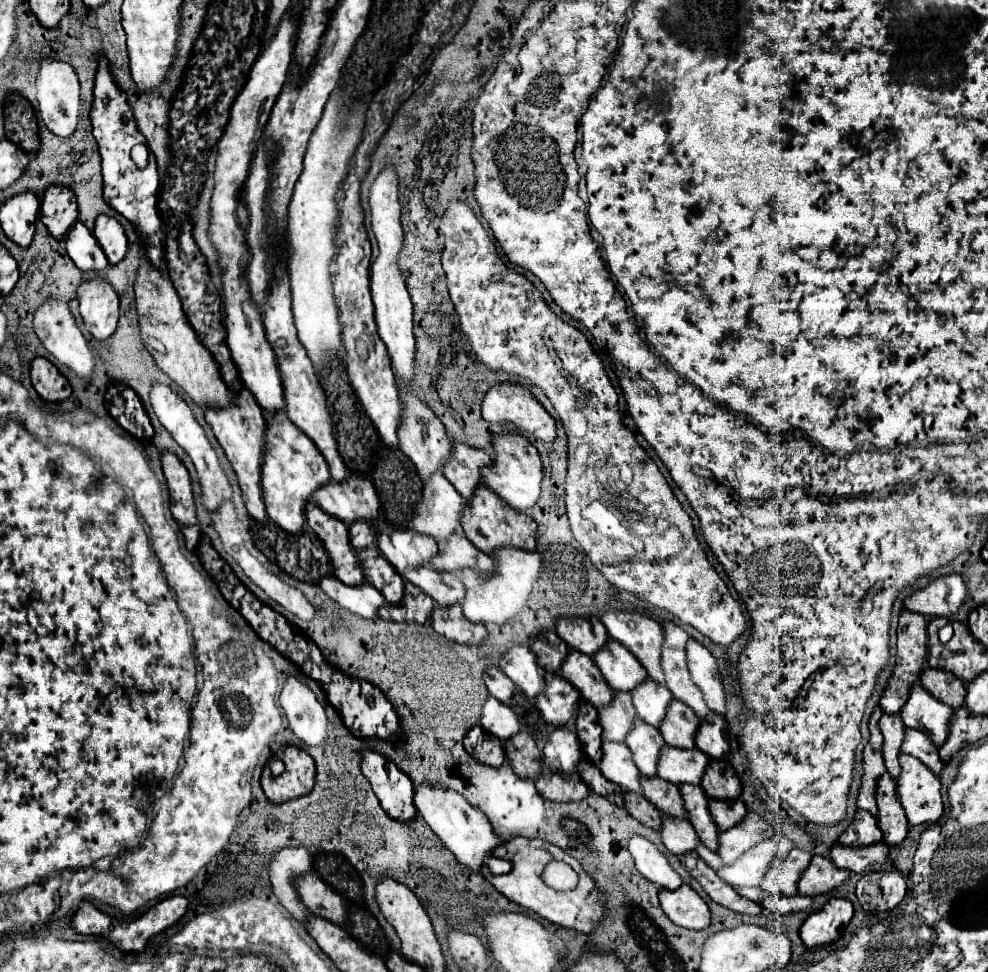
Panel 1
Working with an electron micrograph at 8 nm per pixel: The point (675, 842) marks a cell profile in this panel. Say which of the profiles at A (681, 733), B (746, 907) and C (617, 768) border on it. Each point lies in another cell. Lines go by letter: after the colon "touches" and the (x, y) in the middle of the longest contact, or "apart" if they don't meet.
A: apart
B: touches (687, 852)
C: apart

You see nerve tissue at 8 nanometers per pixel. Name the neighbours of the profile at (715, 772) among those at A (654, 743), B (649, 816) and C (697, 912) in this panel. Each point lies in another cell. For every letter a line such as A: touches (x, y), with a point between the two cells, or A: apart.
A: apart
B: apart
C: apart

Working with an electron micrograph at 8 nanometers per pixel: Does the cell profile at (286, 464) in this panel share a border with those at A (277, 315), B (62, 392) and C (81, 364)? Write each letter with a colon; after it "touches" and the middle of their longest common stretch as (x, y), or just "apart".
A: touches (312, 442)
B: apart
C: apart

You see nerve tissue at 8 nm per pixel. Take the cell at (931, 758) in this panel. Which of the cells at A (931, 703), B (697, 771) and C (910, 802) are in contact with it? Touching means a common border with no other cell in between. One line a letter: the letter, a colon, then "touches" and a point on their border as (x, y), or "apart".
A: touches (926, 734)
B: apart
C: touches (921, 762)

